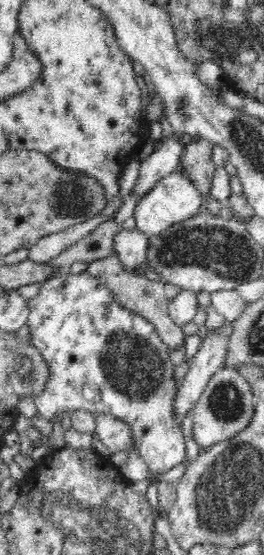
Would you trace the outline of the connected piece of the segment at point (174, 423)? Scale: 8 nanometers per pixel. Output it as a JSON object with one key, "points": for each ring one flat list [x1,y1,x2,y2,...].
{"points":[[62,272,58,276,48,279,44,283,41,283,38,294,28,300,28,306,29,316,26,325,30,329,30,335,26,339,27,343,30,343,33,349,37,349,40,352,40,355,44,358,44,361,49,367,49,380,47,381,45,390,33,398,37,412,49,421,51,421,52,418,62,419,64,412,71,413,74,411,102,413,112,415,124,421,126,425,130,425,130,429,132,429,132,433,134,433,132,443,134,443,137,452,140,452,142,459,146,460,146,463,149,465,151,475,167,473,179,464,187,464,186,438,184,437,184,432,181,427,182,421,175,417,175,412,173,411,174,402,176,402,176,396,178,396,178,387,174,376,176,367,170,360,169,349,162,343,162,340,158,337,150,321,144,319,144,317,138,315,138,313,124,308,112,294,112,291,99,278,92,276,92,274,88,272,80,274]]}

